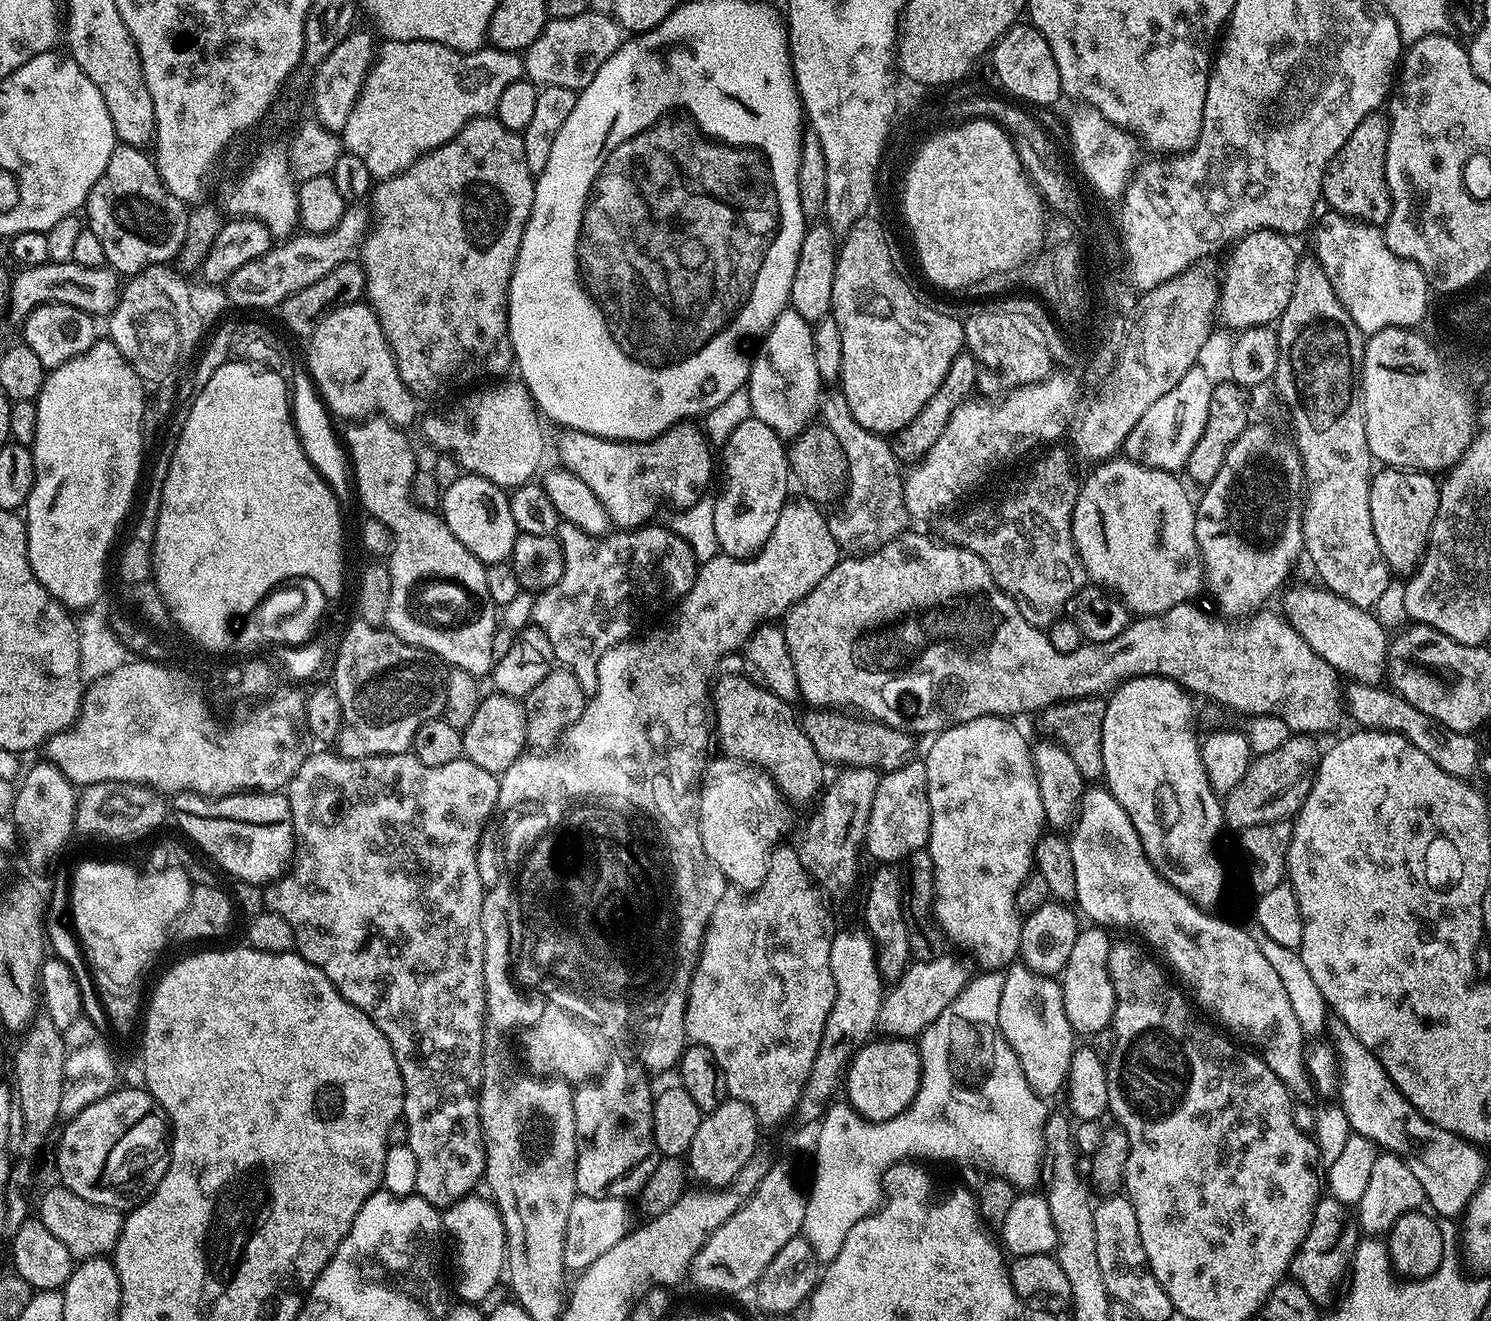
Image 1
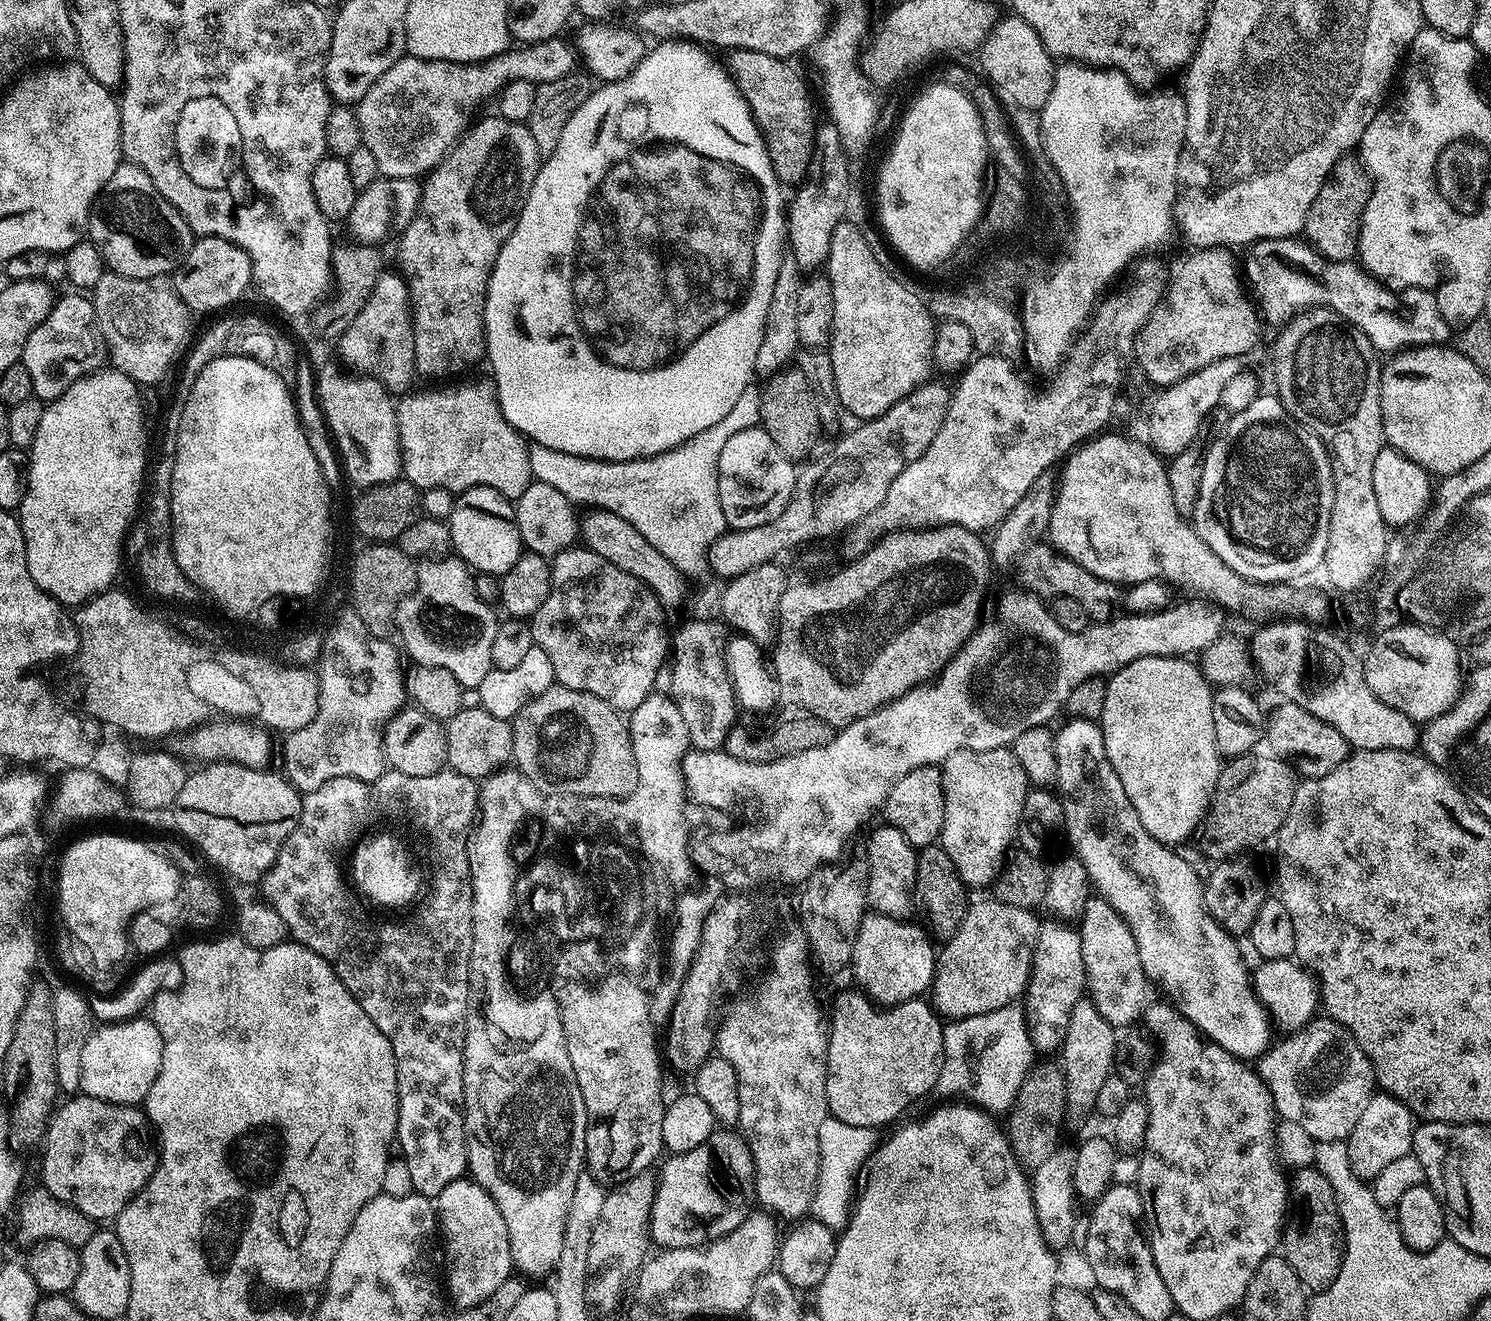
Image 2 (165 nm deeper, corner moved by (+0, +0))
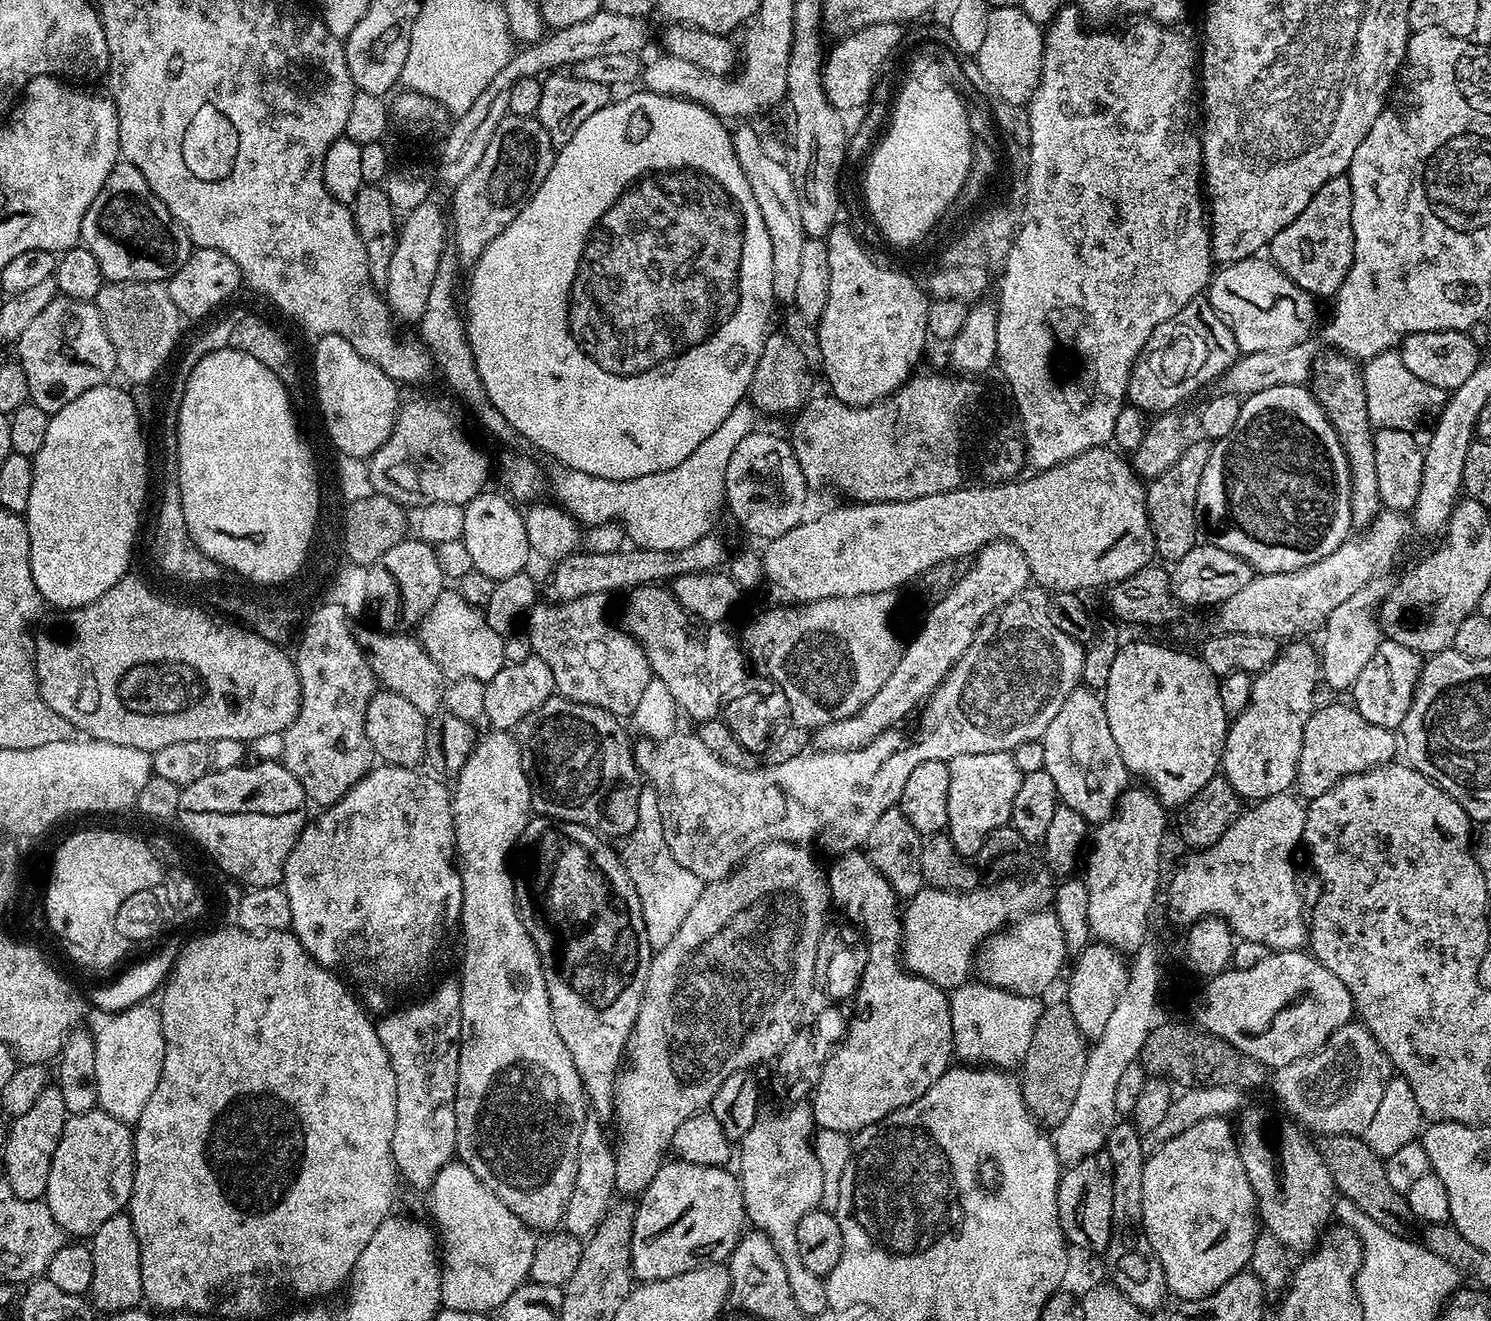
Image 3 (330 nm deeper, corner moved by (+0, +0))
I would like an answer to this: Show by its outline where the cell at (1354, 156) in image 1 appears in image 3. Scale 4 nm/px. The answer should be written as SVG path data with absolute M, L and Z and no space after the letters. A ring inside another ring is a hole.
M1347 175L1335 176L1310 198L1310 206L1290 222L1270 245L1270 259L1304 292L1316 296L1335 297L1354 262L1354 226L1352 225L1352 183Z

